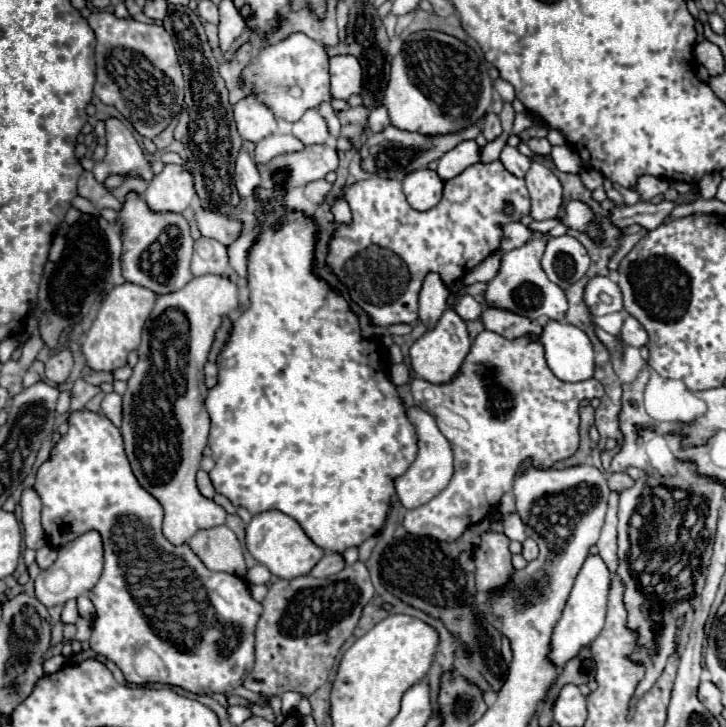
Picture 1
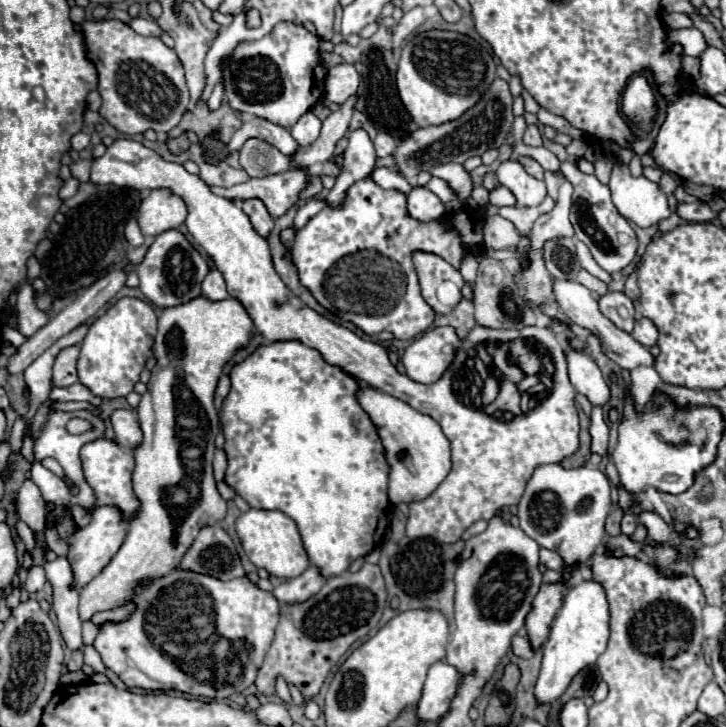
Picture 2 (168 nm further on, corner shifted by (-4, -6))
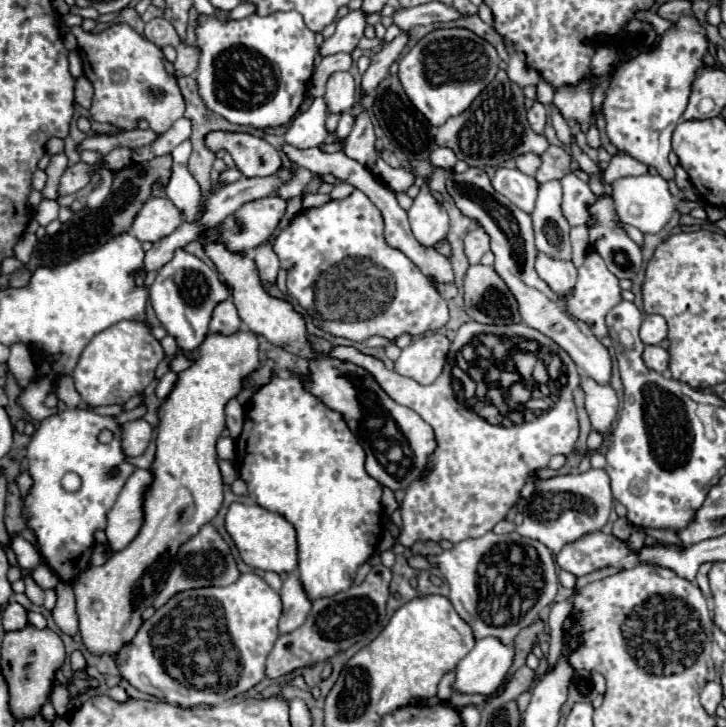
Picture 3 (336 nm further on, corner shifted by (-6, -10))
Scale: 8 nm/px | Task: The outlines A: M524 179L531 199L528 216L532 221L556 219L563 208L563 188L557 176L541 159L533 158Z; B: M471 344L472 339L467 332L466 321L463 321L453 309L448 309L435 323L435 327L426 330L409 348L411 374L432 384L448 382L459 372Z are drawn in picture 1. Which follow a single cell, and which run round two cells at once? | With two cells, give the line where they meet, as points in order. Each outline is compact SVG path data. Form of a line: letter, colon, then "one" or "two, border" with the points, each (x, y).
A: one
B: one

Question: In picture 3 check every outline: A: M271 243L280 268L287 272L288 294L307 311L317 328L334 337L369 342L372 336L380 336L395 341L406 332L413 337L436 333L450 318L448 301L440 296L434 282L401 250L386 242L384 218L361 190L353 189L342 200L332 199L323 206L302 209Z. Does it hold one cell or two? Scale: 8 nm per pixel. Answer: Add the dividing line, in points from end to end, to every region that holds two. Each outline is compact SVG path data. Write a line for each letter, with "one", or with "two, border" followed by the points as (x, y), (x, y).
A: one

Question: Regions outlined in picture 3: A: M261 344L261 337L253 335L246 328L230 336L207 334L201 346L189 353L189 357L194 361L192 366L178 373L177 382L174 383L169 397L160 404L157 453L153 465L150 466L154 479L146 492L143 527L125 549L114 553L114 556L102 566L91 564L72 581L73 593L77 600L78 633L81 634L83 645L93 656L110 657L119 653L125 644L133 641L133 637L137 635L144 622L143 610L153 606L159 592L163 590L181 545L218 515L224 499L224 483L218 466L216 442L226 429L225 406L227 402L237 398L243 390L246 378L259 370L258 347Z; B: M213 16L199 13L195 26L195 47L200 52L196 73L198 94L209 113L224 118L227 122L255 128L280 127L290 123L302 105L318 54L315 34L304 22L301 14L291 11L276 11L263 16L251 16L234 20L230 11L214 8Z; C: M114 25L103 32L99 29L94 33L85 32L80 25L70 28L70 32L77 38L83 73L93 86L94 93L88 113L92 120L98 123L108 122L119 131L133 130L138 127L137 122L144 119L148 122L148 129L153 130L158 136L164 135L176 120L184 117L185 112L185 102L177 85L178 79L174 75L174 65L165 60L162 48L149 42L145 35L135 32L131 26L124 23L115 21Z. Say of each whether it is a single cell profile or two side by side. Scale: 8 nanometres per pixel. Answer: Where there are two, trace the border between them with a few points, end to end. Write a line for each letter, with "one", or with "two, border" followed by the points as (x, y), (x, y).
A: one
B: one
C: one

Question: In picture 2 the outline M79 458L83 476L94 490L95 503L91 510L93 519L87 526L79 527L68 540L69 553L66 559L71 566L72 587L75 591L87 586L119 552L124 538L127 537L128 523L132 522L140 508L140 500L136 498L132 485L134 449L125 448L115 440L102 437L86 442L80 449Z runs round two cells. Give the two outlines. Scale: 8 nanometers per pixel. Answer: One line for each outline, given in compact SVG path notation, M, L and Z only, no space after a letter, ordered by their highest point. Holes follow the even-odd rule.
M97 438L92 442L86 442L79 452L84 478L89 487L94 490L94 509L101 506L111 506L121 512L126 522L132 522L136 511L140 508L140 500L136 498L133 485L132 473L134 470L134 449L125 448L115 440L109 438Z
M101 506L91 511L93 519L87 526L79 527L68 540L69 553L66 559L71 566L73 574L72 587L75 591L79 591L84 586L87 586L92 578L95 578L104 567L108 566L111 559L119 552L124 538L127 537L128 522L126 522L126 519L123 519L121 512L117 508Z

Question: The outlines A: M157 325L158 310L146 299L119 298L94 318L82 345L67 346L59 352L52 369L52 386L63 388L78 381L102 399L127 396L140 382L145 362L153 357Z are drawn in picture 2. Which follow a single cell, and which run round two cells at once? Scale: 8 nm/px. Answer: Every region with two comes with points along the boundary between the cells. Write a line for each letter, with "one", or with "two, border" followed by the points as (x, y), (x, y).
A: two, border (81, 345), (76, 361), (78, 380)

